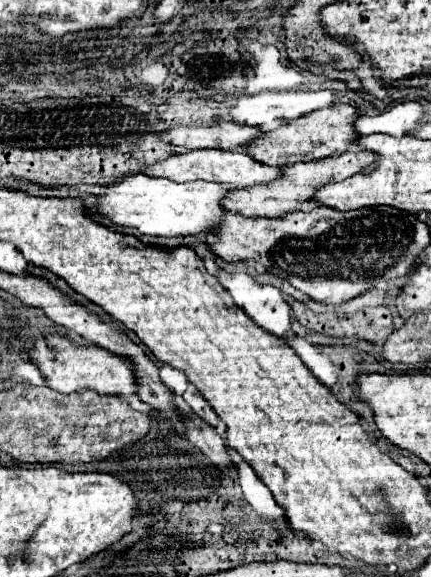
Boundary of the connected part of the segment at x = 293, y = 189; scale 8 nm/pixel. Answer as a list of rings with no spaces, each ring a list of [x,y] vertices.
[[[348,151],[342,153],[340,157],[328,157],[320,161],[310,161],[310,163],[298,163],[298,165],[288,165],[282,167],[282,177],[276,177],[274,181],[266,185],[252,185],[246,189],[230,189],[230,197],[222,201],[226,205],[226,211],[240,213],[244,217],[278,217],[290,211],[310,211],[316,207],[316,203],[310,201],[310,197],[316,193],[316,189],[324,187],[326,183],[332,181],[344,181],[352,177],[354,173],[362,171],[366,165],[374,161],[374,153],[368,151]]]

